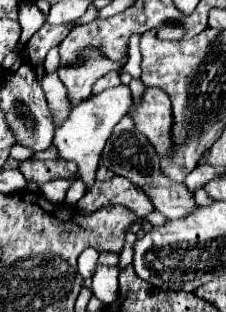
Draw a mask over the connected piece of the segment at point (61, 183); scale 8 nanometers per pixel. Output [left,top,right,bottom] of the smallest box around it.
[39,173,79,203]

